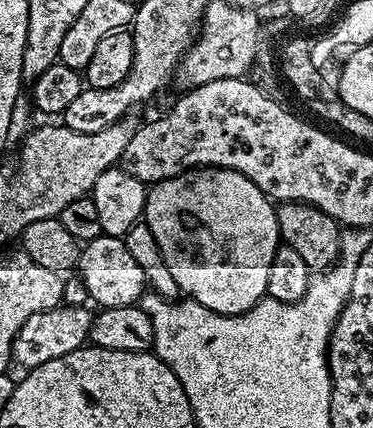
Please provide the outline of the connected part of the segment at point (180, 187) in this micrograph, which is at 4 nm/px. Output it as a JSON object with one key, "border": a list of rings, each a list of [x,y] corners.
{"border":[[[195,167],[193,171],[185,171],[171,179],[161,179],[146,192],[144,222],[148,229],[152,229],[152,237],[156,237],[156,245],[160,245],[164,265],[168,265],[168,273],[172,273],[179,292],[190,298],[187,300],[193,301],[206,311],[215,311],[221,315],[242,315],[248,309],[255,307],[259,301],[267,298],[268,273],[272,270],[272,257],[276,257],[276,249],[280,245],[278,212],[270,196],[265,195],[252,181],[248,181],[248,177],[244,177],[244,173],[223,167]]]}

